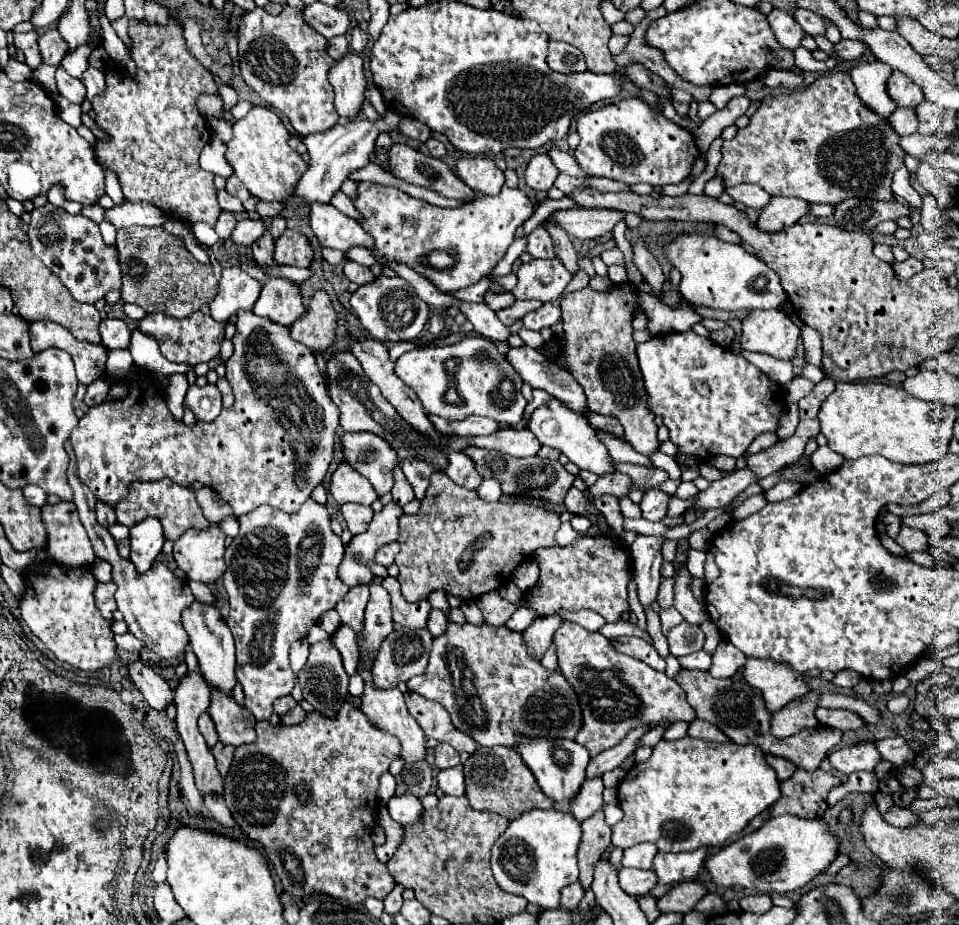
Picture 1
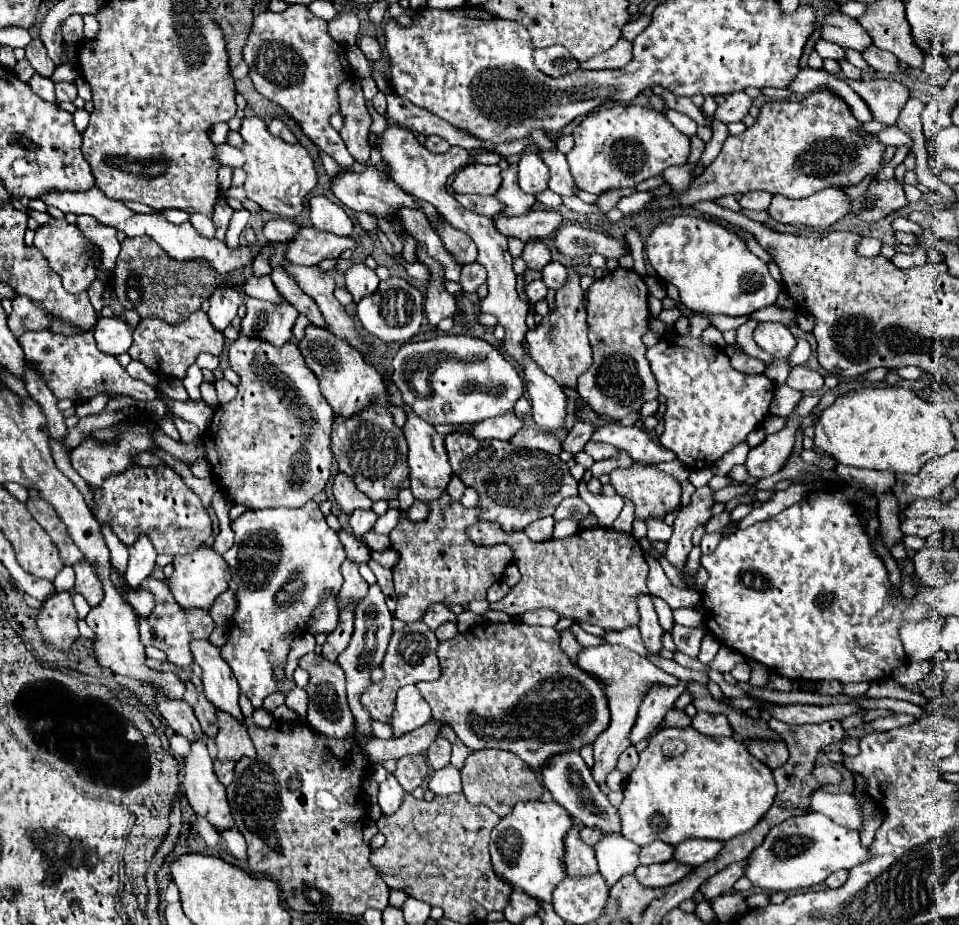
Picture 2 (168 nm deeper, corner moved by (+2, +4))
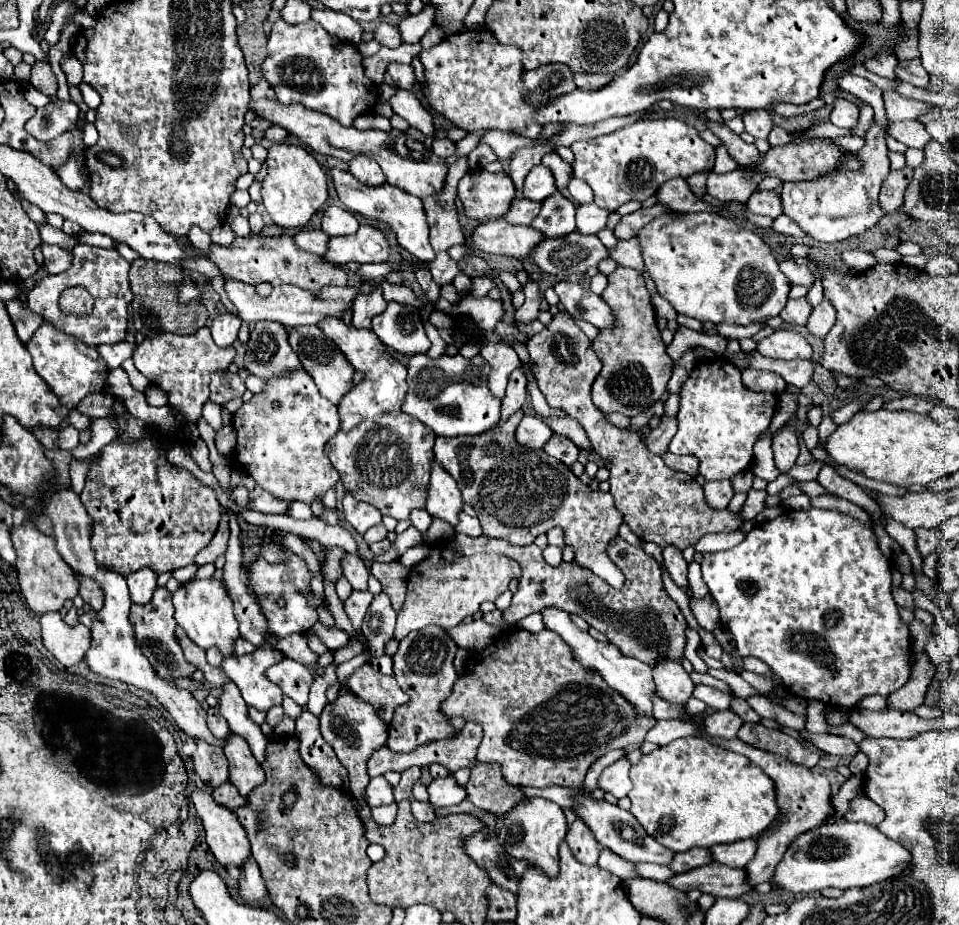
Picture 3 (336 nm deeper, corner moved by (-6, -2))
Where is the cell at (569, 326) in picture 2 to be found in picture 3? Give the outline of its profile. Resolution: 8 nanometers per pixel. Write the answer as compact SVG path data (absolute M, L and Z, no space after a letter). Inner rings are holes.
M558 313L550 325L530 337L526 347L534 363L532 375L538 381L546 403L552 409L562 409L566 415L576 419L584 427L592 449L600 455L600 459L610 463L608 483L614 505L624 515L626 525L642 541L652 541L660 549L672 545L678 551L684 551L708 533L732 533L742 529L744 519L740 513L708 507L704 491L694 477L670 469L660 455L646 449L638 433L620 429L606 421L604 413L590 399L590 389L602 369L602 363L592 349L592 341L576 327L568 313Z

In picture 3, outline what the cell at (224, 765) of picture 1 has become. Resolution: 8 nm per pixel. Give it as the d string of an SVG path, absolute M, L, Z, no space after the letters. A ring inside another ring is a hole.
M230 783L214 789L212 797L214 797L214 801L218 801L218 805L222 805L222 807L226 807L230 811L236 811L238 807L246 805L246 801L242 801L242 797L238 797L238 791Z

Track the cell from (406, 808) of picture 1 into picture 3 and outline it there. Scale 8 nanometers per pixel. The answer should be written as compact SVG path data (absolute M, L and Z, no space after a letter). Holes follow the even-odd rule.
M374 777L374 779L370 779L364 795L366 795L366 803L368 803L370 807L388 805L388 803L394 801L394 797L392 797L392 785L390 785L384 777Z

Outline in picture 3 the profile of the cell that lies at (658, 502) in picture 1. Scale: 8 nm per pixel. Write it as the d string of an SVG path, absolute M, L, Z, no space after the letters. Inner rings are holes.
M670 545L670 549L662 551L662 557L664 557L664 567L666 567L670 579L682 591L690 591L690 585L688 585L688 563L684 561L682 553Z

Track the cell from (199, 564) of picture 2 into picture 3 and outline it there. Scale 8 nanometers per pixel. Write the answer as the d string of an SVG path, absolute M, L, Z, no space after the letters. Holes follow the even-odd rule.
M206 579L206 581L192 581L188 585L180 585L180 589L172 595L174 603L174 619L184 629L188 639L198 645L200 649L216 647L224 657L234 655L234 643L240 637L238 633L238 621L234 617L232 601L224 589L224 583L218 579Z

